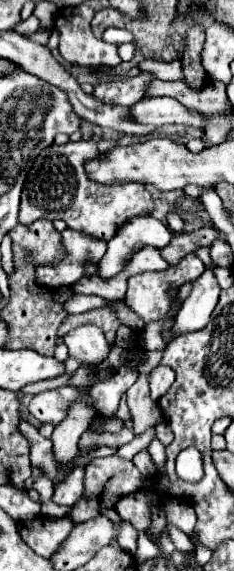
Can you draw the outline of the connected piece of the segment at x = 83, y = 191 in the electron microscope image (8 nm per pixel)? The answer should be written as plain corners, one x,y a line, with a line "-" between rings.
78,141
66,145
50,145
42,149
36,157
32,169
22,187
20,197
20,223
30,225
36,219
62,219
68,229
82,231
94,239
110,241
122,223
132,217
152,211
154,199
142,183
122,183
122,185
102,185
88,179
84,163
92,157
100,157
94,141

